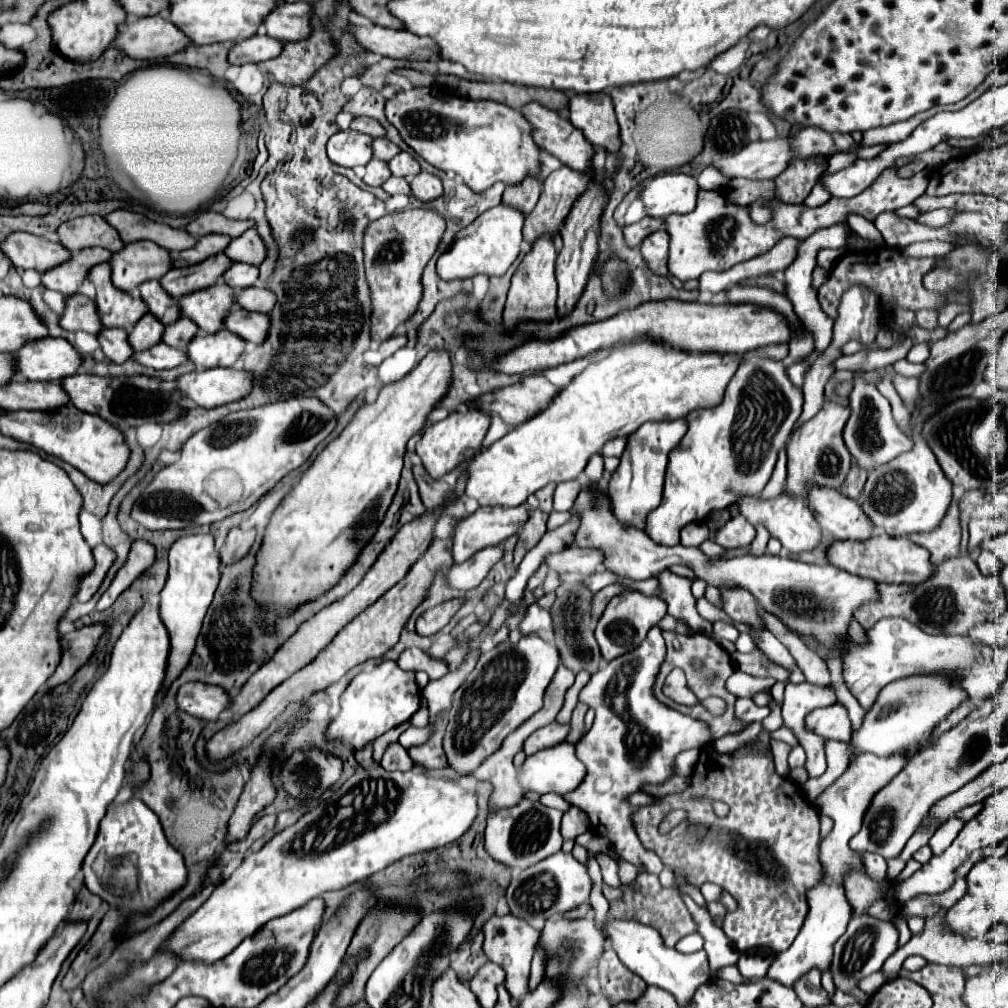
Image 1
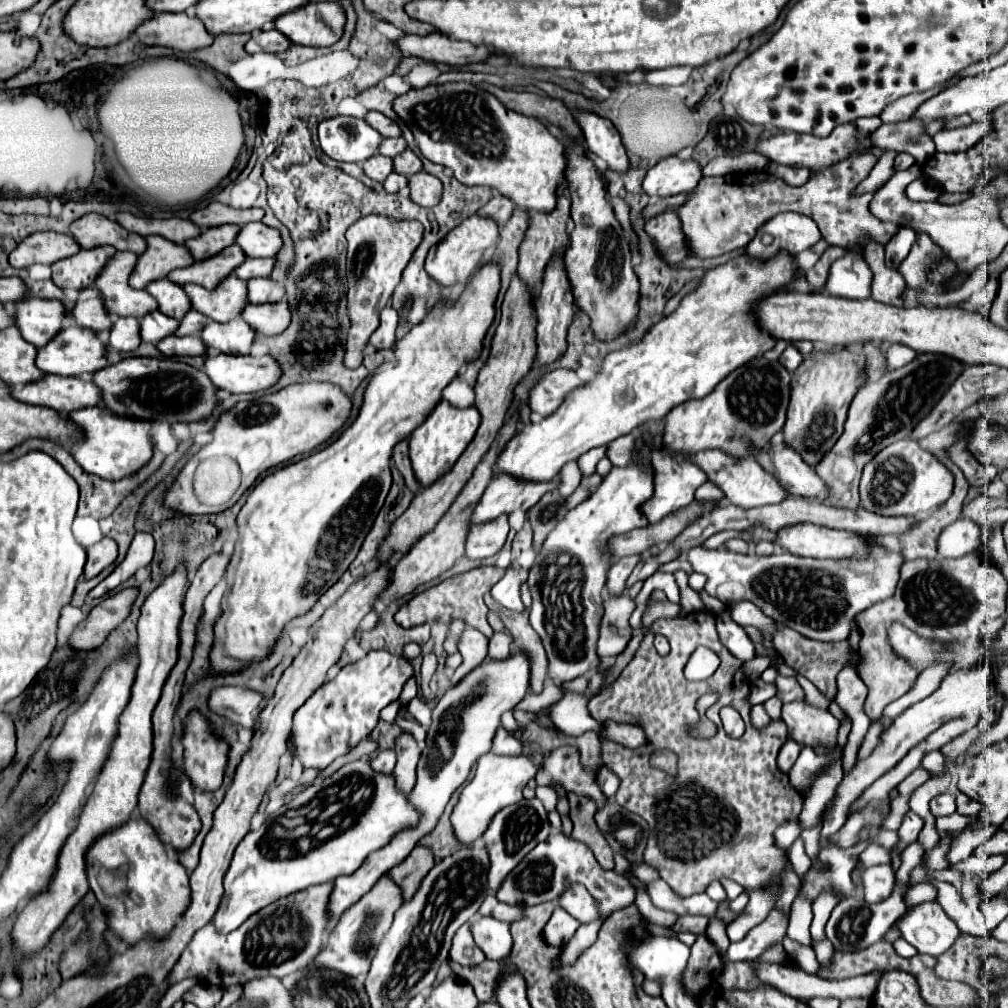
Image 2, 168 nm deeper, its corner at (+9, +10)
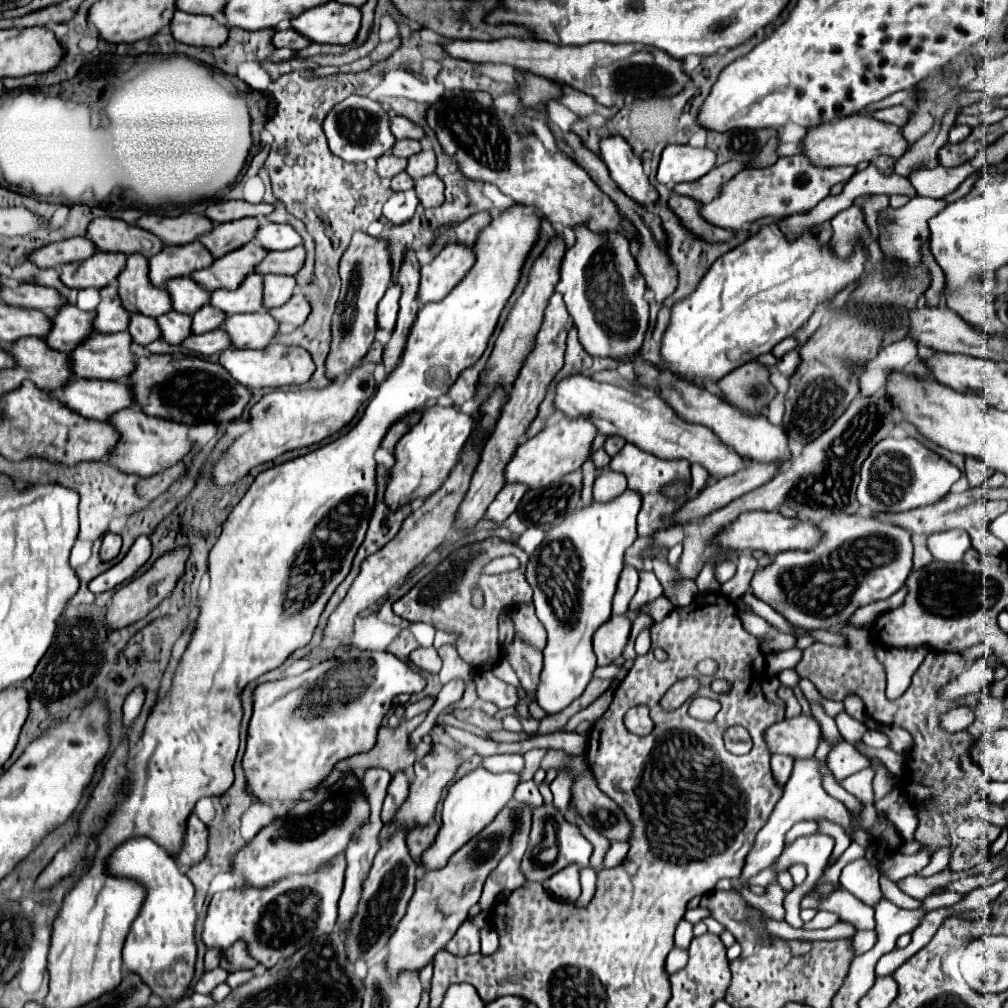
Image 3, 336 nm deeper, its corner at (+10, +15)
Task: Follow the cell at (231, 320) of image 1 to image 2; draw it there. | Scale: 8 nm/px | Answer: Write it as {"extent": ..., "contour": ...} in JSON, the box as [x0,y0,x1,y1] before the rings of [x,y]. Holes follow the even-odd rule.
{"extent":[242,299,292,335],"contour":[[[286,299],[264,305],[248,303],[246,309],[242,311],[242,319],[248,321],[248,325],[252,325],[262,335],[278,335],[288,329],[292,321],[292,313]]]}

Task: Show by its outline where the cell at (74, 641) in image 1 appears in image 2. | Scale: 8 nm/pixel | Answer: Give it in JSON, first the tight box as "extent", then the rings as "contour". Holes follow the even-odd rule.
{"extent":[70,587,138,649],"contour":[[[128,587],[118,591],[116,595],[110,595],[100,605],[96,605],[88,615],[88,619],[82,621],[74,631],[74,635],[70,637],[70,643],[74,645],[74,649],[100,647],[110,635],[110,631],[114,631],[126,621],[136,597],[138,597],[138,589]]]}

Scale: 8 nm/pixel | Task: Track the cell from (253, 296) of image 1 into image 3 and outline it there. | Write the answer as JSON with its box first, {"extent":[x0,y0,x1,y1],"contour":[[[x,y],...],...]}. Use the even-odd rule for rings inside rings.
{"extent":[263,274,295,308],"contour":[[[265,274],[263,276],[263,306],[265,308],[277,308],[283,306],[295,290],[295,278],[293,276],[281,276],[281,274]]]}

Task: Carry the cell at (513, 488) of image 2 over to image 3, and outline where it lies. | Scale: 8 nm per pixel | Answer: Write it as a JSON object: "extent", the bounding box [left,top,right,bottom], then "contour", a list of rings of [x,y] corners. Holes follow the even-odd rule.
{"extent":[505,418,597,488],"contour":[[[561,418],[557,424],[541,430],[535,438],[521,444],[511,462],[505,468],[505,484],[525,484],[527,488],[543,488],[555,480],[561,480],[565,474],[571,474],[581,468],[589,456],[591,442],[597,430],[587,418]]]}

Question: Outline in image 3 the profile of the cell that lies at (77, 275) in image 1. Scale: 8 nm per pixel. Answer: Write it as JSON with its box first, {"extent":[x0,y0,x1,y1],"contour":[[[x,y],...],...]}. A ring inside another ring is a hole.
{"extent":[61,252,127,288],"contour":[[[95,252],[83,262],[69,262],[61,266],[61,282],[69,288],[103,288],[123,270],[127,256],[121,252]]]}

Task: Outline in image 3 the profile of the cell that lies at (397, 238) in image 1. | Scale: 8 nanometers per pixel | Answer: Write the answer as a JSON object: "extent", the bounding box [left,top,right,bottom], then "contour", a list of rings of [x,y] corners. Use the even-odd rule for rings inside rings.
{"extent":[327,232,393,378],"contour":[[[355,232],[349,248],[341,256],[341,262],[339,262],[341,294],[337,300],[337,310],[333,314],[333,324],[331,324],[333,340],[331,340],[331,352],[327,356],[327,376],[329,378],[337,378],[353,370],[365,358],[375,338],[377,302],[383,298],[385,290],[389,288],[391,272],[393,272],[389,246],[391,244],[383,238],[375,238],[367,232]]]}

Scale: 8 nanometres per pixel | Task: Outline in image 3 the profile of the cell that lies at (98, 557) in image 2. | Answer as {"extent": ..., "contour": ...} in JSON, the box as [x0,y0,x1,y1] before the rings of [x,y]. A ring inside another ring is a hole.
{"extent":[99,532,121,562],"contour":[[[107,532],[103,536],[103,542],[101,542],[101,550],[99,550],[99,556],[103,562],[109,562],[113,560],[121,550],[121,536],[119,534],[111,534]]]}

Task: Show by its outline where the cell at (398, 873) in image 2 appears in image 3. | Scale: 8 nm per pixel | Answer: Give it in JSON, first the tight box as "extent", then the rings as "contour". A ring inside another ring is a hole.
{"extent":[407,822,439,868],"contour":[[[435,822],[423,826],[423,828],[415,828],[413,832],[409,832],[407,836],[407,848],[411,852],[411,858],[415,860],[415,864],[419,868],[423,868],[423,862],[421,862],[421,856],[423,852],[435,842],[435,836],[439,832],[439,826]]]}

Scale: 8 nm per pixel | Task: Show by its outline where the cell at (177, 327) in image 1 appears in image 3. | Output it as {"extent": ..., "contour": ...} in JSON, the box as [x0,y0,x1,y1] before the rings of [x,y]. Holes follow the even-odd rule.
{"extent":[191,304,225,334],"contour":[[[205,304],[201,310],[197,310],[193,314],[193,324],[191,324],[191,332],[193,334],[203,334],[203,332],[211,332],[215,328],[219,328],[225,320],[225,314],[219,312],[217,308],[213,308],[211,304]]]}

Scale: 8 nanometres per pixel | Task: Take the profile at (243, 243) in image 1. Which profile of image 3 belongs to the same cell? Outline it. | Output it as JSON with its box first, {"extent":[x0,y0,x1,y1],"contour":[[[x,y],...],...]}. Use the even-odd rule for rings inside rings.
{"extent":[255,222,301,250],"contour":[[[263,222],[259,224],[259,232],[255,232],[255,242],[267,250],[289,250],[301,244],[301,236],[289,224]]]}

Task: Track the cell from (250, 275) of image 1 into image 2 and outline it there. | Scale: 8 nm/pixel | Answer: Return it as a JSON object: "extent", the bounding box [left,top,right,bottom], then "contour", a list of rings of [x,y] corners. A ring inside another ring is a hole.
{"extent":[236,257,276,281],"contour":[[[274,257],[268,259],[248,259],[244,261],[244,265],[240,265],[240,269],[236,269],[236,277],[248,281],[254,277],[270,277],[272,269],[276,265]]]}

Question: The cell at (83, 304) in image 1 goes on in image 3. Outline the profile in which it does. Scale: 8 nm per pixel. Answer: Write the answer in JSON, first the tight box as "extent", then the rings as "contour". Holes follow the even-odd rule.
{"extent":[93,280,129,334],"contour":[[[113,280],[105,288],[101,288],[99,294],[101,294],[101,302],[95,310],[93,328],[97,332],[107,332],[107,334],[125,330],[129,324],[129,314],[125,312],[125,308],[121,306],[121,300],[117,296],[117,282]]]}

